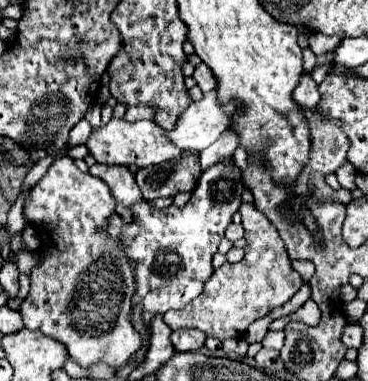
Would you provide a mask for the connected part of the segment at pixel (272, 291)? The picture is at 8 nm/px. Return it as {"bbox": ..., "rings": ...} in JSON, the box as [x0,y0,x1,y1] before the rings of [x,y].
{"bbox":[163,203,303,341],"rings":[[[241,203],[239,213],[243,217],[245,227],[245,255],[239,263],[223,263],[211,279],[205,283],[203,293],[193,299],[193,303],[183,309],[167,311],[163,315],[165,323],[175,331],[183,327],[201,329],[207,337],[217,337],[221,341],[231,337],[243,337],[247,327],[265,317],[275,307],[287,303],[303,285],[301,275],[291,267],[291,259],[277,235],[277,229],[269,223],[269,219],[257,211],[253,205]]]}

